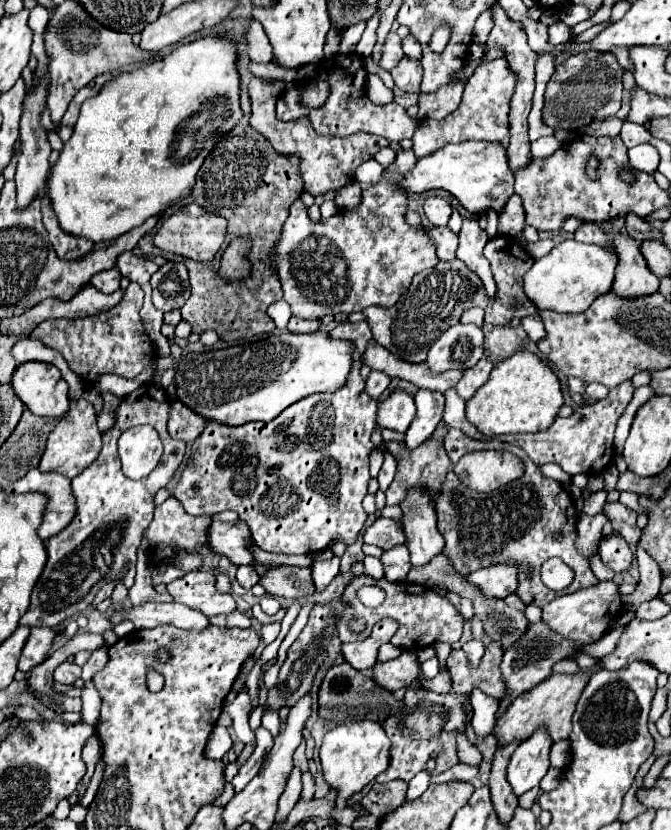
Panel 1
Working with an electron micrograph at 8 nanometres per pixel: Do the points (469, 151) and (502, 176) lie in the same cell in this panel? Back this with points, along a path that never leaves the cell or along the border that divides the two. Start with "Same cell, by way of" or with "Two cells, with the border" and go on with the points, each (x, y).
Same cell, by way of (472, 158)

